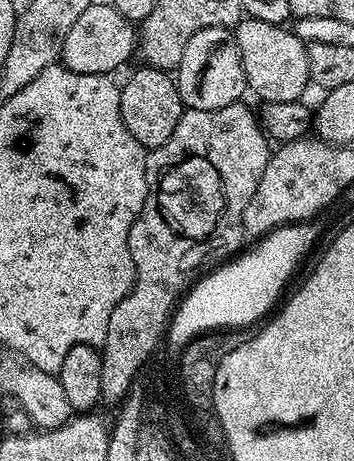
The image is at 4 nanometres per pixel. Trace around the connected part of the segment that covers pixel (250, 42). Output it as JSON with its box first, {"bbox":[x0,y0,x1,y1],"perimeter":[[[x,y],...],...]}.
{"bbox":[235,16,310,102],"perimeter":[[[245,16],[235,25],[235,35],[239,54],[245,71],[245,82],[250,93],[258,96],[258,101],[295,102],[304,97],[305,87],[310,87],[309,63],[307,62],[307,45],[293,32],[292,27],[271,22],[259,22],[259,18]]]}

